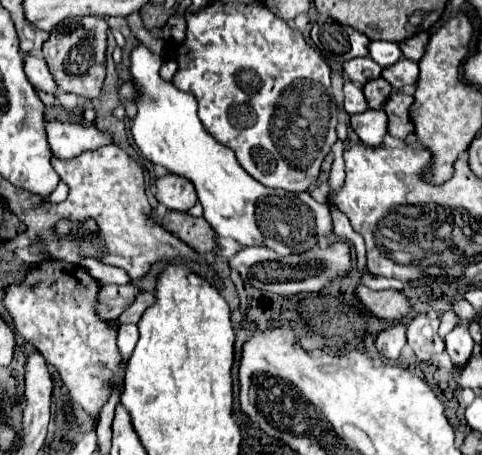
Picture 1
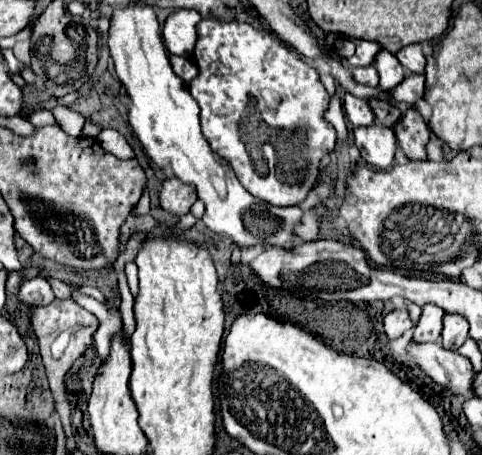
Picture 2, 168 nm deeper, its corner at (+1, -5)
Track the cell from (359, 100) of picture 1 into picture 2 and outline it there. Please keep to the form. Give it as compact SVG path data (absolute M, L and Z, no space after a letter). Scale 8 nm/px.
M347 93L343 99L343 105L345 105L347 119L353 127L369 127L375 123L373 111L365 99L357 99L351 93Z

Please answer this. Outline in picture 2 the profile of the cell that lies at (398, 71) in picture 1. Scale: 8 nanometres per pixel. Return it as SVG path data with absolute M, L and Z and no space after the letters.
M407 75L401 85L397 85L391 95L395 101L405 101L409 105L415 105L425 95L425 77L423 75Z

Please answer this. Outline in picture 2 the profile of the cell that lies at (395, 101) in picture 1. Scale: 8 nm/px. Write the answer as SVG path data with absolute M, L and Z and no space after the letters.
M407 109L399 123L395 125L395 135L399 147L413 161L427 159L427 143L429 143L429 127L425 125L421 113L417 109Z

